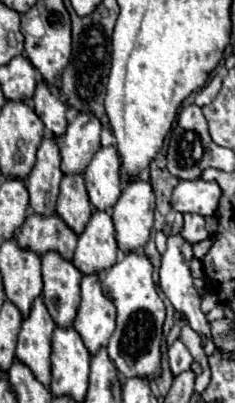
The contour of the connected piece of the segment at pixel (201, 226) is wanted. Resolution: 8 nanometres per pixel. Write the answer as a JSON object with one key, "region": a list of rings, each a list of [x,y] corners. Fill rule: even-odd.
{"region":[[[184,214],[184,230],[182,230],[182,234],[192,244],[202,242],[204,238],[208,238],[206,218],[200,216],[200,214]]]}

